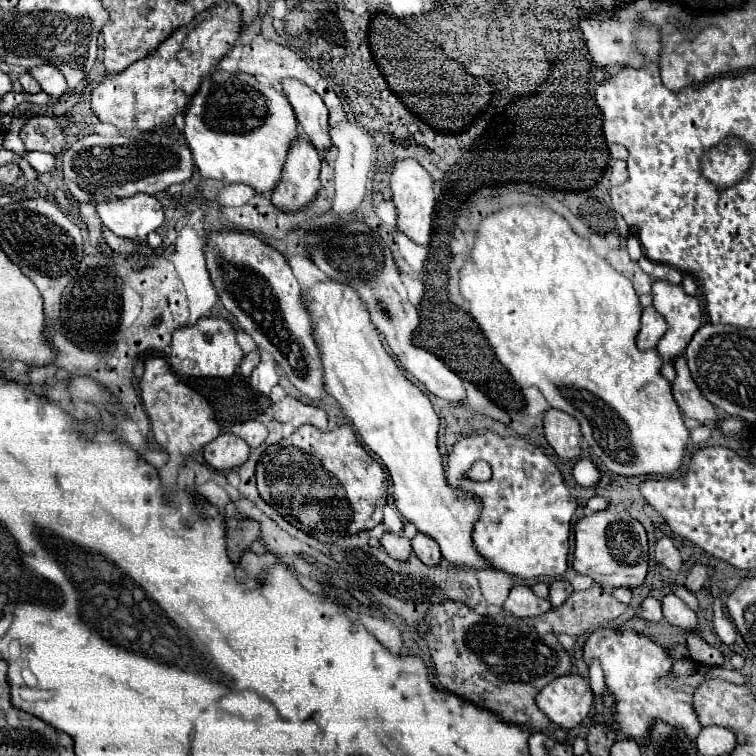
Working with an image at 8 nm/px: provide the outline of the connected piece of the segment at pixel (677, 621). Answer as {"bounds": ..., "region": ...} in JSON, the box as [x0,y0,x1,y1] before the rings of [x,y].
{"bounds":[662,594,698,630],"region":[[[666,594],[662,598],[662,612],[664,612],[664,618],[674,624],[674,626],[680,626],[682,630],[694,630],[698,626],[698,620],[696,620],[696,614],[688,608],[688,604],[684,600],[680,600],[678,596],[674,594]]]}

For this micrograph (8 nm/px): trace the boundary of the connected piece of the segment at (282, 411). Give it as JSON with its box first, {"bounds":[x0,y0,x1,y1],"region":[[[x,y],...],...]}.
{"bounds":[274,398,328,430],"region":[[[282,398],[274,404],[274,418],[278,422],[288,422],[292,424],[294,428],[298,426],[304,426],[304,424],[312,424],[316,426],[318,430],[326,430],[328,428],[328,416],[322,408],[316,408],[316,406],[308,406],[308,404],[302,404],[300,400],[296,398]]]}

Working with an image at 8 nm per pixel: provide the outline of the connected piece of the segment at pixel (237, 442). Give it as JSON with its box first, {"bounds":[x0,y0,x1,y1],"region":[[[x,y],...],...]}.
{"bounds":[204,434,250,470],"region":[[[222,434],[204,448],[204,460],[214,470],[230,470],[242,466],[250,456],[250,446],[234,436],[234,434]]]}

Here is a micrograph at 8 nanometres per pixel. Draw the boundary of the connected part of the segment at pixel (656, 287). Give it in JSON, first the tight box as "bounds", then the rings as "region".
{"bounds":[652,280,702,360],"region":[[[656,280],[652,284],[654,308],[664,316],[668,328],[658,342],[658,352],[670,360],[682,356],[688,340],[702,324],[702,312],[696,296],[688,296],[680,286]]]}

